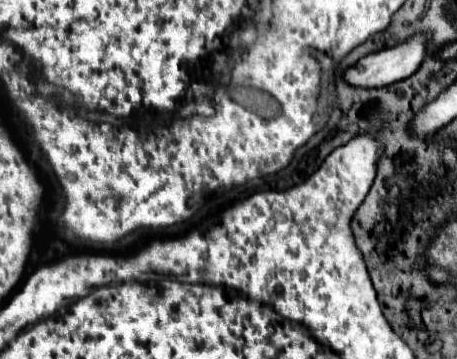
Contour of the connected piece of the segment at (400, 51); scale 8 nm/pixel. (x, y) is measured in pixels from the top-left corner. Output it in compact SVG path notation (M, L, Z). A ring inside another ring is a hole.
M416 35L392 49L370 53L344 71L344 81L362 89L380 89L402 81L410 77L424 61L426 41L426 35Z

